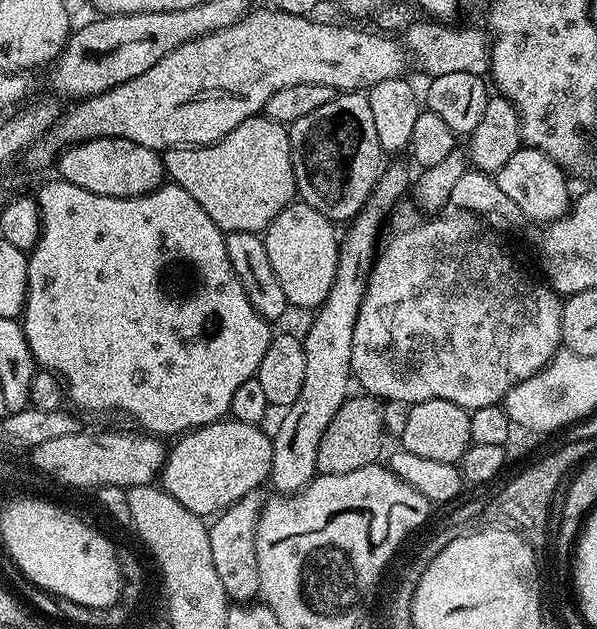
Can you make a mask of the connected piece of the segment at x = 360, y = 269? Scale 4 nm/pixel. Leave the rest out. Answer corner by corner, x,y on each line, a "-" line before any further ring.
407,162
392,163
383,168
378,177
378,181
374,185
374,189
370,193
367,201
364,202
364,208
350,220
347,224
348,232
339,236
340,252
336,258
336,272
334,273
334,285
330,285
330,293
326,297
326,301
321,303
316,315
312,319
312,324
308,327
308,332
302,335
304,344
304,353
306,355
306,375
302,380
302,393
298,393
298,397
294,402
286,408
284,415
280,419
280,428
277,429
276,435
271,436
272,440
272,473
270,476
271,486
276,486
277,492
284,495
295,495
297,491
301,491
303,487
308,486
313,479
316,478
318,472
316,462
318,461
318,441
322,441
322,433
326,433
326,425
330,425
330,421
334,417
334,413
338,413
338,409
344,404
345,399
349,398
348,383
353,382
352,366
350,365
350,349
354,345
354,325
358,317
358,309
364,300
364,294
368,288
368,279
372,275
372,265
376,262
378,256
378,246
376,242
380,239
380,226
384,223
384,218
393,211
397,206
396,201
404,194
406,196
410,191
410,177
408,179

